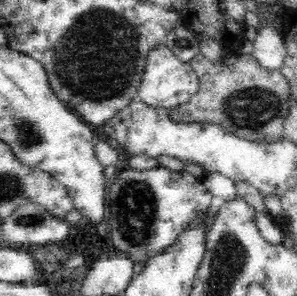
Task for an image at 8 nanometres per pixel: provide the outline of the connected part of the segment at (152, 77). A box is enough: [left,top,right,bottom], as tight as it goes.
[136,41,199,108]

